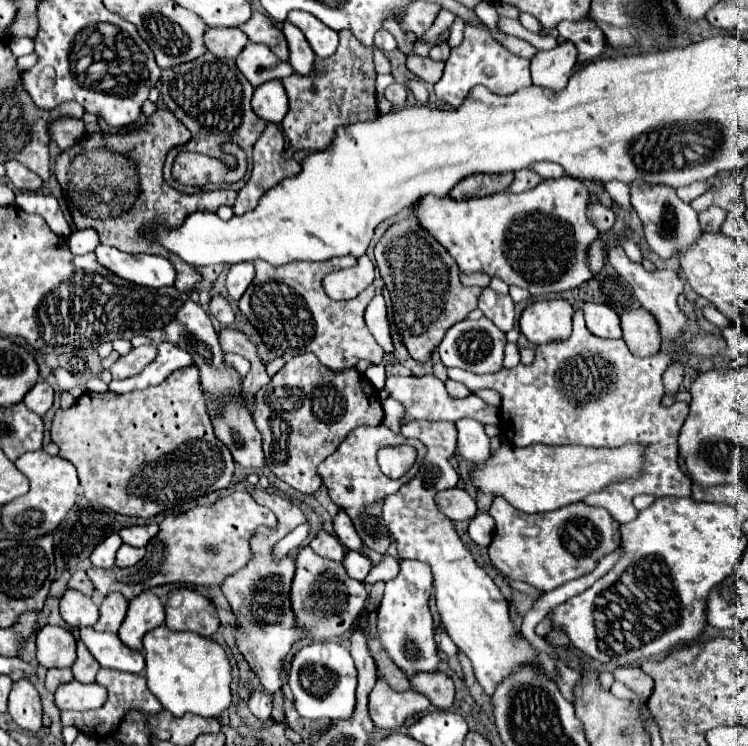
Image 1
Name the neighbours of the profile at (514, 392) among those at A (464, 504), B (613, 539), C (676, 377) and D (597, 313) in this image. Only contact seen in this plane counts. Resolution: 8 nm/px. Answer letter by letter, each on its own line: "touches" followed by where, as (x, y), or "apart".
A: apart
B: touches (604, 509)
C: touches (663, 373)
D: touches (591, 331)

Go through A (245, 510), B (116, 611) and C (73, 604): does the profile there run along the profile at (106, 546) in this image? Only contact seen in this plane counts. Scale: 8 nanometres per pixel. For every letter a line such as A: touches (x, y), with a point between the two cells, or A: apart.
A: touches (101, 567)
B: apart
C: apart

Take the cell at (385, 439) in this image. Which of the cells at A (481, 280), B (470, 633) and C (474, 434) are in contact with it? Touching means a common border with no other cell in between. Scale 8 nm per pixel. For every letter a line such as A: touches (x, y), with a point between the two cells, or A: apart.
A: apart
B: touches (405, 481)
C: apart

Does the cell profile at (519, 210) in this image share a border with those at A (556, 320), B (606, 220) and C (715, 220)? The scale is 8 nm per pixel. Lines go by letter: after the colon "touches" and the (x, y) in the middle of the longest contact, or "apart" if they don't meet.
A: touches (543, 297)
B: touches (592, 221)
C: apart

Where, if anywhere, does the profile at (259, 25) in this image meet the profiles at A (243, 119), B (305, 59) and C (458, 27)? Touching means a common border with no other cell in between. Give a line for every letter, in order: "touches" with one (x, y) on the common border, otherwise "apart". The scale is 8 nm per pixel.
A: apart
B: touches (287, 44)
C: apart

